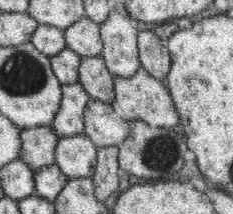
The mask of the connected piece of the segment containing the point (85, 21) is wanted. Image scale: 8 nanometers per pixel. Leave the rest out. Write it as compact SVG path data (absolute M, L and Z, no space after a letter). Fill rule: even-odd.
M83 17L69 28L65 28L63 35L67 47L80 57L101 57L103 41L101 41L99 25L89 17Z

